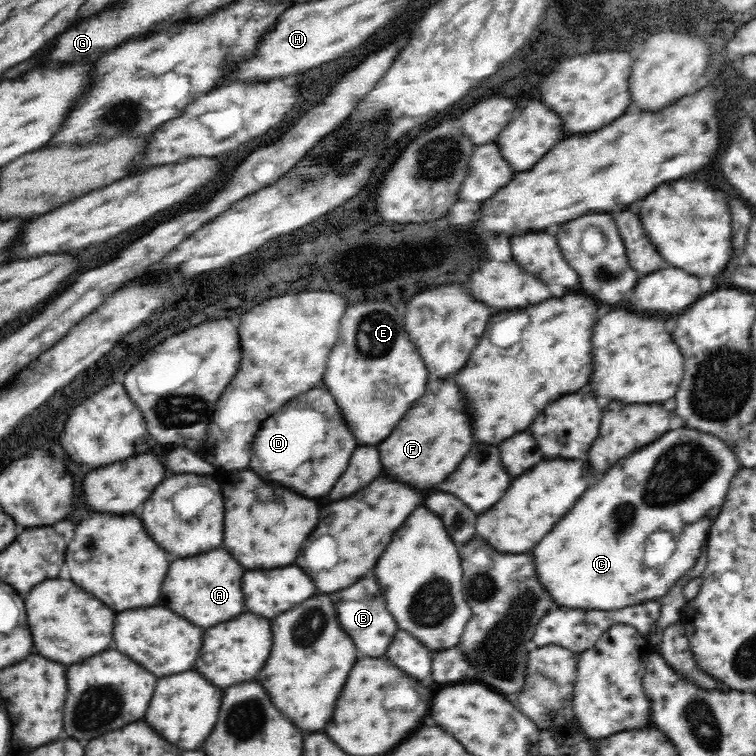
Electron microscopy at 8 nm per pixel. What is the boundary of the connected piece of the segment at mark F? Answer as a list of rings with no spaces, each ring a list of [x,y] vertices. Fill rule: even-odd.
[[[448,380],[430,382],[422,400],[400,420],[392,434],[378,446],[384,476],[414,490],[428,490],[444,482],[470,452],[472,436],[462,410],[462,394]]]

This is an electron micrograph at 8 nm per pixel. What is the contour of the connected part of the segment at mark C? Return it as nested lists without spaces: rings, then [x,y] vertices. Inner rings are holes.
[[[683,427],[666,432],[652,444],[618,460],[531,550],[537,581],[552,602],[570,610],[622,610],[658,600],[694,566],[730,481],[740,469],[731,448],[711,434]],[[654,532],[669,532],[675,542],[674,552],[661,567],[645,564],[646,543]]]

